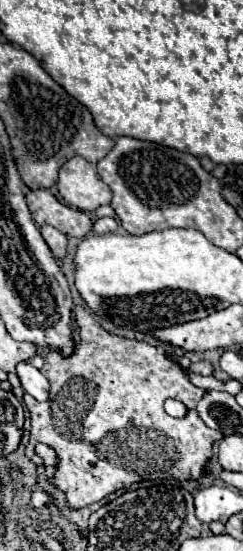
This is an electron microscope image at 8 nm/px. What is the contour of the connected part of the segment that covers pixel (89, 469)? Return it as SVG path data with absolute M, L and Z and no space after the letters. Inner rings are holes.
M75 307L75 321L79 327L75 351L71 355L63 355L59 349L49 349L43 353L45 365L41 373L51 383L49 399L37 401L27 393L23 395L23 403L31 415L31 435L25 447L25 455L37 457L33 453L37 443L45 443L57 451L59 463L51 481L59 491L65 491L69 505L75 509L101 501L109 493L127 489L139 481L167 477L179 481L199 479L205 473L205 465L211 457L211 445L223 437L221 431L209 429L195 411L195 405L205 395L205 389L191 385L185 373L165 357L163 347L107 333L83 307ZM169 397L187 405L187 417L175 419L165 413L163 401Z

